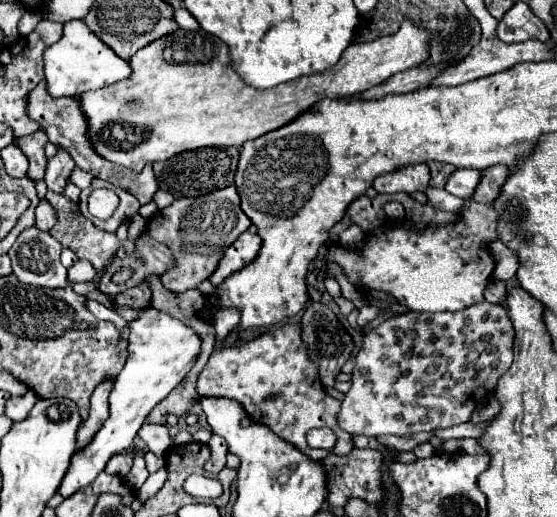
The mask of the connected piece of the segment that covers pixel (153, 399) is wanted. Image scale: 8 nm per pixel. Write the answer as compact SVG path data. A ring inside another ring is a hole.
M152 304L142 308L140 316L128 324L128 330L128 360L122 372L116 376L114 388L110 392L110 416L98 430L94 440L84 450L74 454L68 474L64 476L58 490L64 498L74 494L78 488L90 484L104 470L110 456L130 448L150 410L182 382L182 378L190 372L200 354L198 334L178 318L156 310Z

